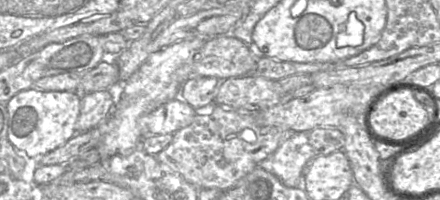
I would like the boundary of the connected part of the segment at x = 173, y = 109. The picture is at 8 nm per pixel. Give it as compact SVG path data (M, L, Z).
M181 98L171 100L138 119L138 128L144 136L174 134L191 124L196 111Z

